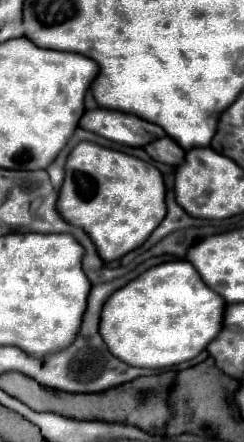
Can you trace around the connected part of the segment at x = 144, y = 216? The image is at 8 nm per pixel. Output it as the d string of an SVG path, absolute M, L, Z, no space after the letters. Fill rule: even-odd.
M81 142L67 158L67 178L57 208L69 224L83 228L91 236L103 260L119 260L139 248L163 222L167 214L163 176L153 164L135 156Z

